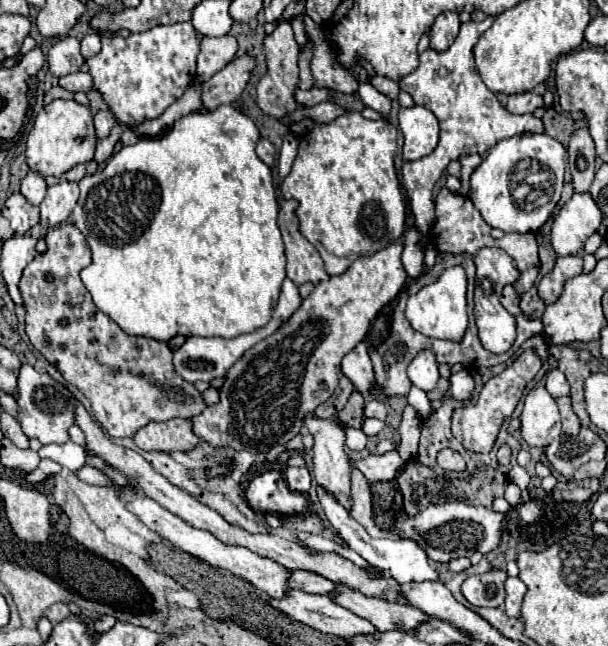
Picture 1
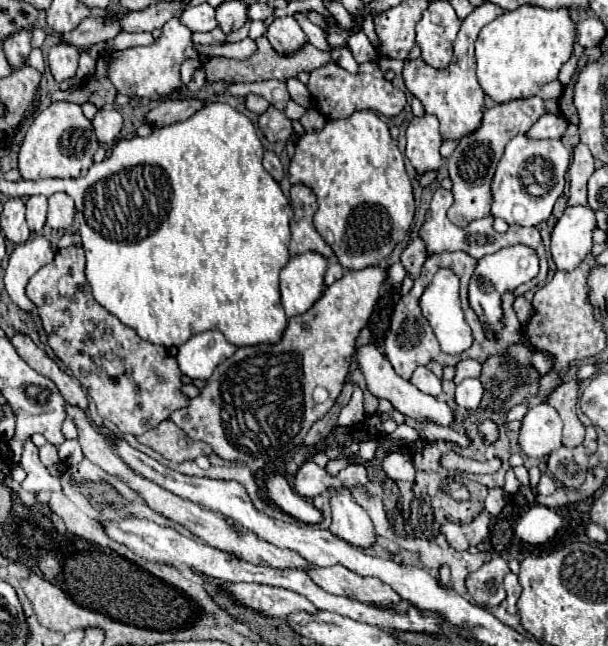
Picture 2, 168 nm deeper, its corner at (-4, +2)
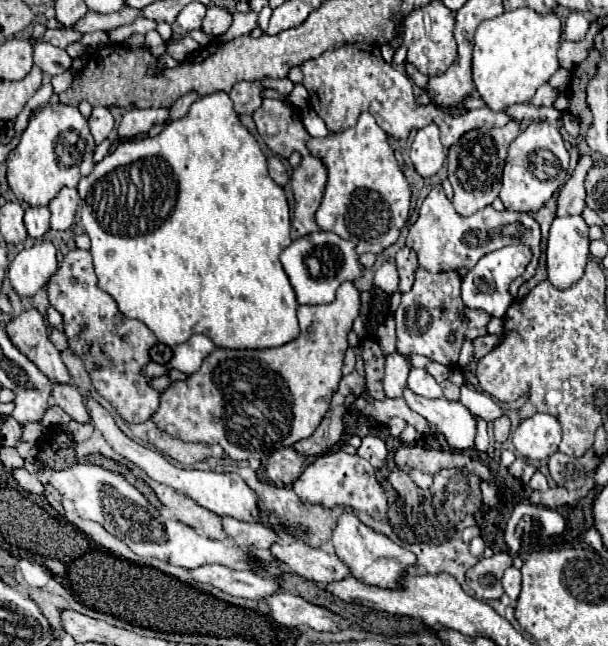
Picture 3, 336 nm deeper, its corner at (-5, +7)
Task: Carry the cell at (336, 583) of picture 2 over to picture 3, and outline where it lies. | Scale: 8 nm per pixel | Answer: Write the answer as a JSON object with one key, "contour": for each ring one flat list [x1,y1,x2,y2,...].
{"contour":[[300,540,274,542,270,546,270,554,276,560,284,562,290,572,320,584,328,584,350,576,350,570,336,556,331,541,325,542,320,548,310,548]]}

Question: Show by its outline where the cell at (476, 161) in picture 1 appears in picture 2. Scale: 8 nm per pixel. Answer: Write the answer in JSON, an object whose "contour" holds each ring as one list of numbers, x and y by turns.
{"contour":[[537,95,535,97,527,97,527,99,507,101,507,103,491,107,491,109,485,109,481,127,473,135,463,137,459,141,457,149,449,157,449,177,453,179,453,189,451,191,455,195,455,203,449,209,447,217,455,225,465,227,469,221,489,215,489,203,491,203,489,183,493,179,495,165,501,159,505,145,515,135,525,133,543,113,545,113,545,105,543,105,543,99,537,97]]}

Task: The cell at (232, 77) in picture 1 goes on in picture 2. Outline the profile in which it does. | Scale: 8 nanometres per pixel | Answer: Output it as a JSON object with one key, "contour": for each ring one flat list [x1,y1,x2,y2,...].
{"contour":[[193,97,193,99,183,99,183,101,161,101,155,109,151,109,147,113,147,123,151,125,159,125,159,127,165,127,165,125,173,125,177,121,183,121,183,119,189,119,195,111,199,111,201,107,205,105,203,99,199,97]]}

